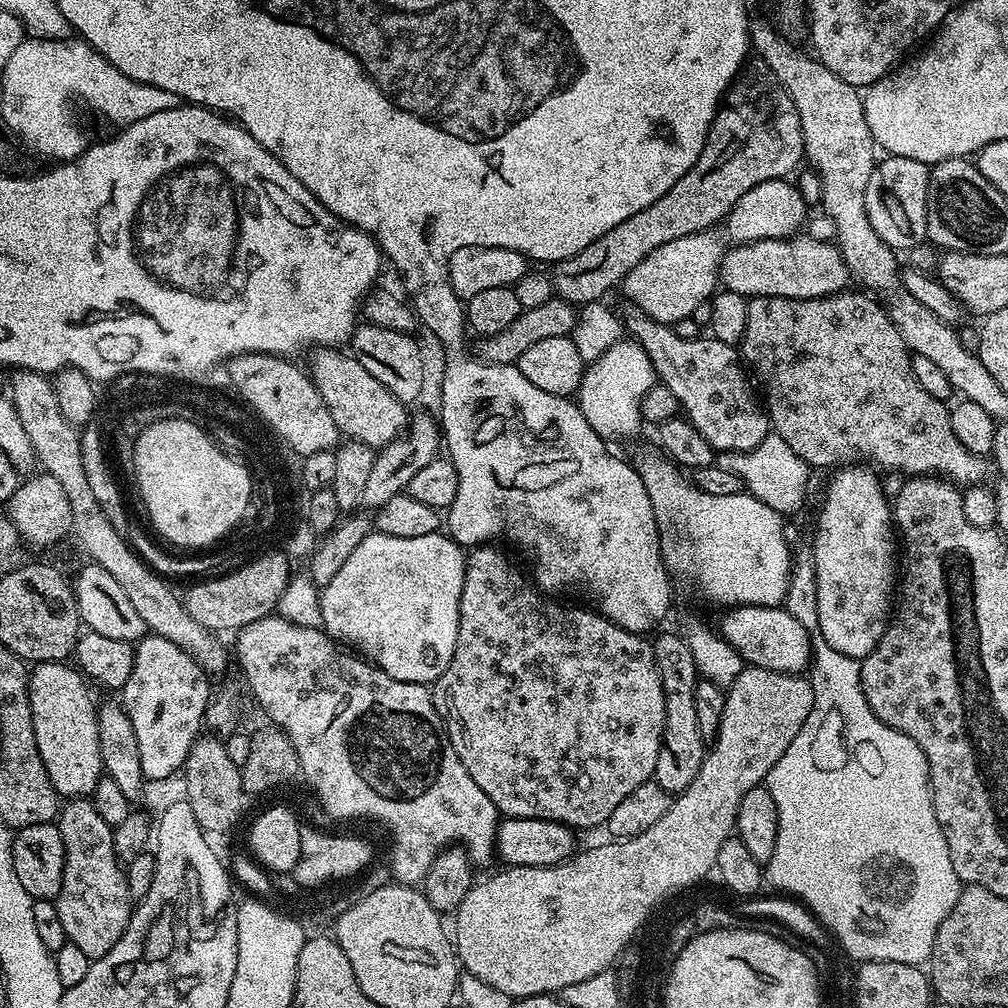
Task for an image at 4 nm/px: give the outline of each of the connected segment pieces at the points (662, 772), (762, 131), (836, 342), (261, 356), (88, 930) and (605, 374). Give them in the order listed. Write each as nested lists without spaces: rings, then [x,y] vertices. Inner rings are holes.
[[[663,632],[659,633],[661,636],[657,640],[651,641],[666,698],[664,737],[654,779],[658,786],[662,786],[662,790],[666,790],[669,794],[679,794],[686,790],[686,786],[690,786],[690,782],[694,782],[704,761],[706,741],[700,733],[698,710],[694,702],[694,690],[698,679],[694,654],[683,635],[675,636],[672,632]]]
[[[745,71],[724,93],[724,99],[712,119],[698,162],[694,162],[694,166],[690,166],[690,170],[682,174],[682,178],[674,182],[674,186],[670,186],[666,194],[662,194],[662,198],[658,198],[638,214],[626,218],[626,222],[618,222],[614,230],[606,230],[602,238],[590,242],[590,246],[586,246],[578,254],[565,260],[557,260],[551,265],[552,291],[559,299],[577,306],[603,301],[604,295],[615,284],[617,287],[626,279],[630,270],[634,270],[634,266],[642,262],[642,258],[654,254],[658,246],[666,246],[666,242],[674,242],[674,238],[715,229],[717,227],[715,224],[719,220],[721,223],[727,217],[738,202],[738,198],[742,198],[742,194],[746,194],[754,186],[767,180],[791,177],[791,172],[795,173],[801,167],[799,164],[800,162],[802,164],[805,154],[802,122],[798,118],[798,110],[784,85],[767,71],[759,71]]]
[[[852,291],[813,300],[773,296],[753,296],[748,300],[752,312],[746,310],[746,322],[752,320],[752,328],[756,328],[756,344],[764,340],[764,360],[751,359],[746,364],[758,384],[760,379],[762,400],[775,435],[782,437],[786,446],[812,470],[835,470],[867,462],[881,473],[905,472],[903,475],[908,478],[938,476],[957,486],[983,485],[988,468],[990,472],[989,461],[970,454],[970,450],[954,438],[949,405],[938,398],[908,400],[921,395],[912,369],[913,353],[908,351],[898,326],[888,317],[888,309],[871,295]]]
[[[253,352],[250,357],[244,356],[243,362],[235,366],[235,373],[253,403],[300,448],[307,456],[315,452],[331,452],[341,443],[342,434],[330,418],[330,410],[326,410],[326,402],[322,402],[322,394],[314,386],[311,375],[304,372],[291,359],[283,356],[271,356],[268,353]]]
[[[69,799],[58,813],[58,827],[64,843],[62,890],[54,901],[58,919],[66,929],[68,943],[94,961],[114,950],[114,942],[122,938],[130,922],[134,901],[126,886],[124,868],[114,854],[113,825],[102,822],[91,799]]]
[[[622,338],[602,358],[587,365],[578,389],[578,403],[586,422],[598,435],[636,436],[642,427],[640,403],[643,396],[657,383],[656,370],[646,350],[631,338]],[[580,396],[580,397],[579,397]]]

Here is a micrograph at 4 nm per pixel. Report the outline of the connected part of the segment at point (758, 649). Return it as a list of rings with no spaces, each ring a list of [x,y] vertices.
[[[745,604],[729,607],[725,612],[728,613],[720,620],[719,635],[751,667],[793,674],[803,673],[809,667],[812,636],[783,606],[764,608],[761,604]]]

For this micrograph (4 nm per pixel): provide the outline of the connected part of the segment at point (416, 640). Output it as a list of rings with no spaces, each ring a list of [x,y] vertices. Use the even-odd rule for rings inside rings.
[[[373,531],[346,558],[342,570],[320,592],[320,624],[333,640],[345,640],[361,657],[381,668],[390,678],[407,684],[431,685],[450,666],[458,642],[460,599],[464,585],[466,552],[451,536],[435,532],[423,538],[390,538]]]

